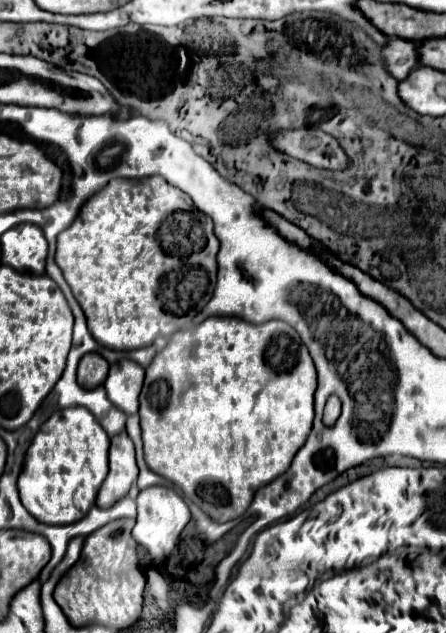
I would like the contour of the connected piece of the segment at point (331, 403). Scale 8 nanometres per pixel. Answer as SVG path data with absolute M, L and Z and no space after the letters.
M332 395L326 401L326 409L324 409L324 425L334 425L334 421L340 415L340 399L336 395Z

